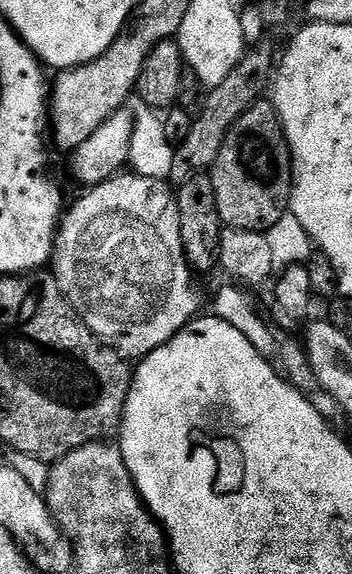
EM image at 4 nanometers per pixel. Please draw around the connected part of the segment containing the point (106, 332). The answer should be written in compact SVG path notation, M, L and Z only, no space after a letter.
M127 171L116 175L107 181L94 186L75 206L66 210L62 218L59 232L55 234L55 251L53 254L53 276L61 291L69 299L69 303L79 312L79 318L84 321L99 336L100 341L110 343L128 359L148 357L157 347L169 343L181 330L186 329L196 317L200 316L203 297L195 286L196 274L187 261L187 252L181 243L181 215L175 202L176 194L166 180L157 177L143 177L138 171Z

